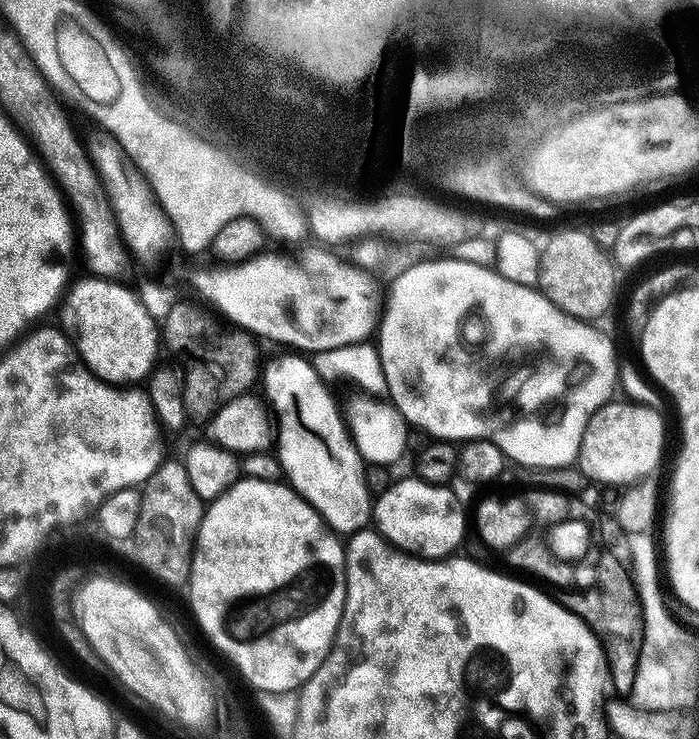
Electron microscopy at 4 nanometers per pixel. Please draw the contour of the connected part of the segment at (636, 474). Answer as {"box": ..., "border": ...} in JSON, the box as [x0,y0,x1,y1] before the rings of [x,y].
{"box":[578,402,664,486],"border":[[[623,402],[603,404],[590,418],[582,434],[578,467],[597,485],[627,486],[651,477],[664,456],[664,420],[657,409],[644,404]]]}

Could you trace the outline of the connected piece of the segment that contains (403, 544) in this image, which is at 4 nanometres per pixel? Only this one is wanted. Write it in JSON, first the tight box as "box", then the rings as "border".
{"box":[374,478,465,560],"border":[[[411,478],[392,482],[381,496],[374,500],[374,524],[381,536],[388,540],[395,548],[401,548],[412,556],[419,556],[426,560],[443,560],[451,557],[456,547],[458,549],[465,543],[464,512],[462,505],[455,498],[448,486],[442,484],[428,484],[425,480]]]}

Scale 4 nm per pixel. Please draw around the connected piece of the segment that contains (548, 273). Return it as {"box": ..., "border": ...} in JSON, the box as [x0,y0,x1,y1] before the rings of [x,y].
{"box":[536,229,616,322],"border":[[[583,229],[562,230],[541,247],[536,284],[543,295],[564,313],[592,322],[610,306],[616,286],[614,271],[611,257]]]}

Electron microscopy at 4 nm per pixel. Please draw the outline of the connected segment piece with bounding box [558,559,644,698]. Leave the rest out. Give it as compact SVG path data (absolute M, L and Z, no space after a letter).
M609 559L600 565L600 573L594 587L571 591L559 593L560 605L578 618L582 618L582 622L586 622L586 626L600 639L604 656L608 659L608 678L611 687L617 697L627 697L634 686L634 676L642 652L644 628L643 610L640 608L633 573Z

